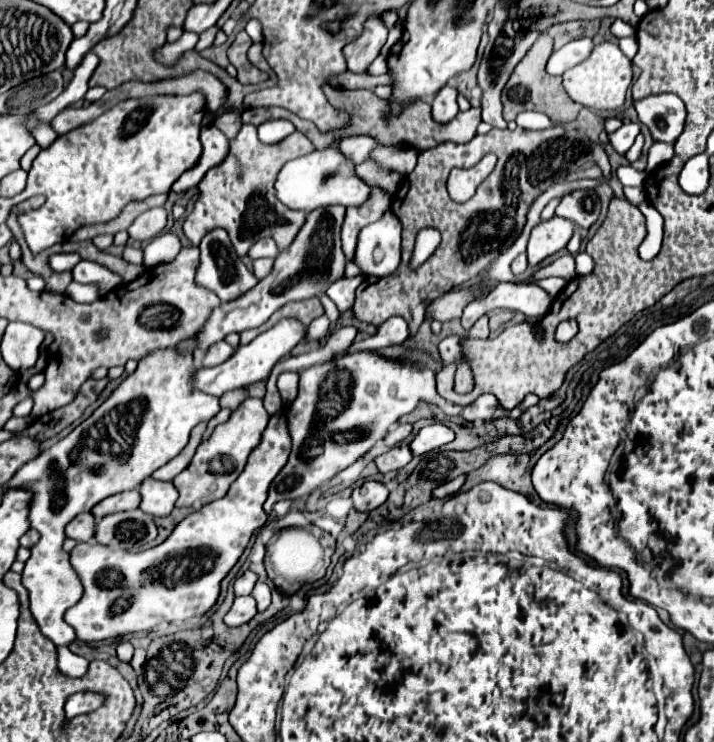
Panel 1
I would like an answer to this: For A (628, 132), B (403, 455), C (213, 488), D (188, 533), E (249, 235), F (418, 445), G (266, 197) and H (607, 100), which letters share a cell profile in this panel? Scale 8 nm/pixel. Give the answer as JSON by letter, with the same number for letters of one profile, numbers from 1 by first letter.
{"A":1,"B":2,"C":3,"D":4,"E":5,"F":6,"G":5,"H":7}

